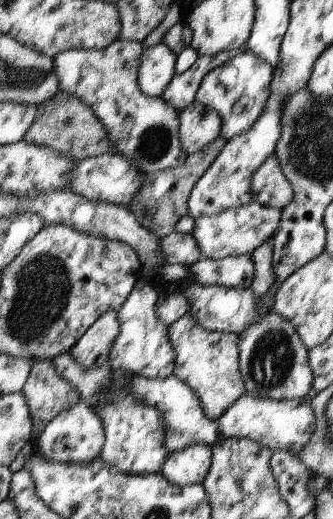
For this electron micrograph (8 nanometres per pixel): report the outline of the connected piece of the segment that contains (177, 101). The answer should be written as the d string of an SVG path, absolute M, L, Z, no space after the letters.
M248 43L238 50L223 51L215 56L199 56L198 60L186 72L174 75L161 97L178 112L188 108L192 105L192 102L196 101L195 96L204 76L210 70L222 66L228 59L234 58L237 54L242 54L246 49L248 49Z

